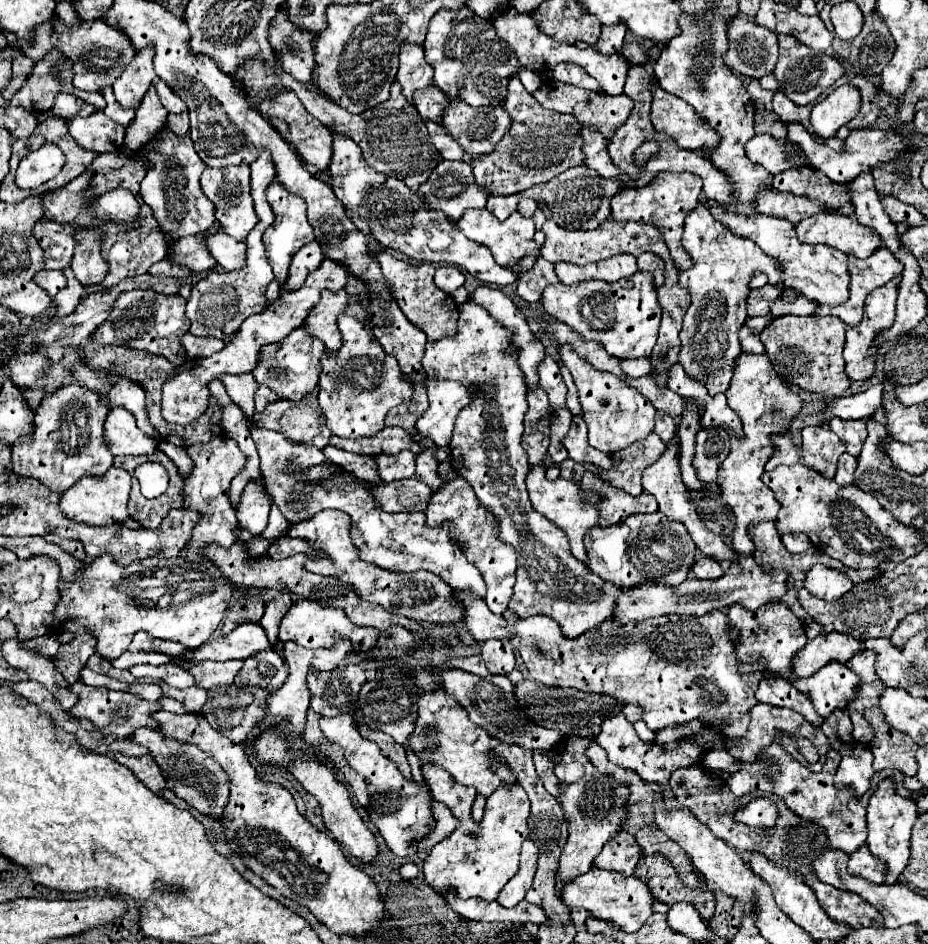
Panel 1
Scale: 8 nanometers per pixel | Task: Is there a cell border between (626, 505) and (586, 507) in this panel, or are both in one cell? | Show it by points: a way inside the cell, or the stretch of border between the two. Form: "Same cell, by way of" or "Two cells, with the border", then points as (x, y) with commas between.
Two cells, with the border (581, 485), (581, 487), (587, 493), (589, 493), (589, 491), (592, 491), (593, 493), (598, 493), (601, 496), (601, 502), (598, 505), (598, 525)

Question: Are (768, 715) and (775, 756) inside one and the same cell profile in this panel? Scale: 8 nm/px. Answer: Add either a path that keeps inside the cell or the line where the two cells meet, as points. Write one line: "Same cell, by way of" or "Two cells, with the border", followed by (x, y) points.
Two cells, with the border (741, 762), (754, 763), (757, 757), (773, 744), (775, 737), (781, 735), (783, 749), (787, 753), (794, 754), (795, 759), (812, 772)

